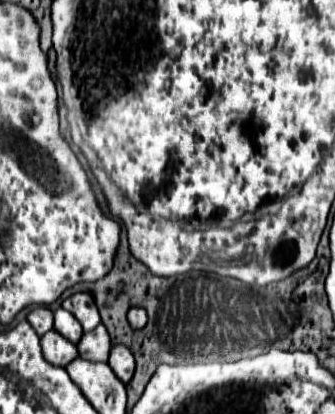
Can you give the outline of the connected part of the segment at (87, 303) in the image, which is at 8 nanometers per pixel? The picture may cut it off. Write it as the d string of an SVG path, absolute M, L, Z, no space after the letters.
M76 292L70 298L66 298L62 302L62 308L66 308L68 312L72 312L78 322L82 324L84 332L94 330L100 324L100 316L98 316L98 308L94 304L94 298L88 292Z

